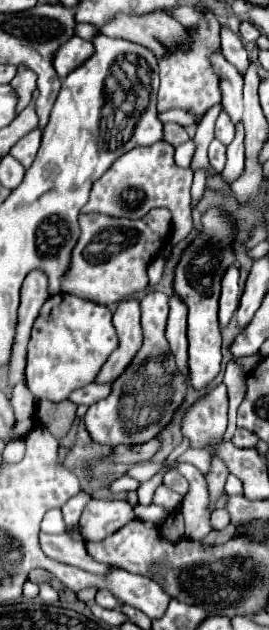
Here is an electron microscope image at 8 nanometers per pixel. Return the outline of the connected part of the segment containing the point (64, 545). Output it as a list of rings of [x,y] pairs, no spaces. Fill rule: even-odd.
[[[41,533],[41,549],[47,553],[47,557],[61,561],[61,563],[67,563],[67,565],[75,565],[75,567],[89,571],[89,573],[107,575],[111,569],[109,565],[99,563],[93,557],[89,557],[85,543],[69,539],[67,533],[61,533],[61,535]]]

